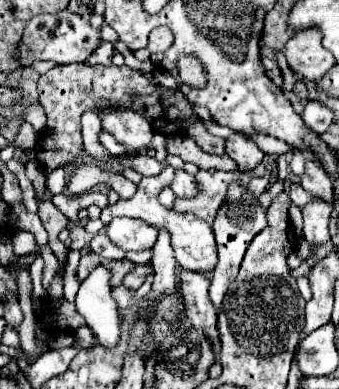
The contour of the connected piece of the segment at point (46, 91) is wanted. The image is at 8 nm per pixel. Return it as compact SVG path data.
M58 65L50 69L46 75L40 75L38 79L38 93L42 107L46 111L48 123L42 133L42 139L38 139L34 153L36 161L42 167L44 173L50 173L54 169L74 165L78 161L82 147L82 135L80 135L80 117L86 109L100 113L101 108L110 109L111 105L120 105L120 109L132 109L146 117L146 121L152 125L156 133L162 135L180 135L190 137L196 141L198 147L202 147L206 153L212 155L224 155L226 141L220 137L214 137L204 127L202 119L194 113L190 101L184 97L180 89L172 91L162 85L152 83L142 71L130 69L128 65L116 67L104 67L104 65Z

